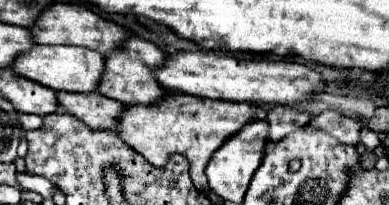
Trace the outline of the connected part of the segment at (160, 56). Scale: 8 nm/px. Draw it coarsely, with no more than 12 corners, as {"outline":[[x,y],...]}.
{"outline":[[132,36],[106,56],[98,92],[124,106],[168,96],[154,78],[166,52]]}

